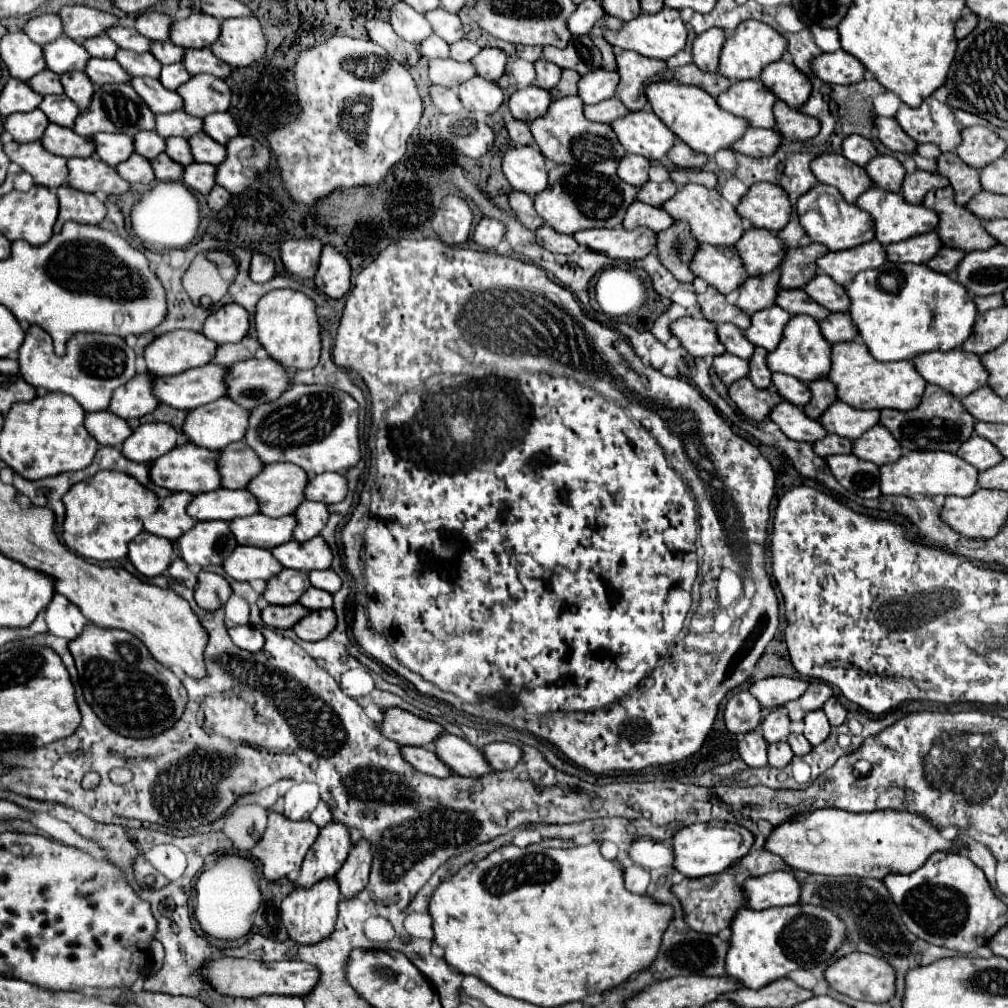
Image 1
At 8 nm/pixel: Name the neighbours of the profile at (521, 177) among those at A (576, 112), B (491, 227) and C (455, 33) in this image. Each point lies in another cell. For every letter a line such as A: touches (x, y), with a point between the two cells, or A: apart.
A: touches (542, 153)
B: apart
C: apart

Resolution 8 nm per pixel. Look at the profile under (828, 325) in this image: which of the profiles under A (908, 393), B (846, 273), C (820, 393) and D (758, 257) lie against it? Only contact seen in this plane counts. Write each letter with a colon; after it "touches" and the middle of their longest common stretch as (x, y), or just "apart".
A: touches (845, 341)
B: apart
C: apart
D: apart

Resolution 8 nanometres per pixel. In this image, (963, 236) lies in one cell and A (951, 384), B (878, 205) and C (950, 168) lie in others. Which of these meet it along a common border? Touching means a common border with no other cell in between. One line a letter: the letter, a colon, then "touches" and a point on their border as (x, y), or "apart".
A: apart
B: touches (935, 214)
C: touches (953, 197)

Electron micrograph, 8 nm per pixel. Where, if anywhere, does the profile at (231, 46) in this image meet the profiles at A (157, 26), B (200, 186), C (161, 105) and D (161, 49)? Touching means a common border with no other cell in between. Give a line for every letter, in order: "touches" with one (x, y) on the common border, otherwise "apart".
A: apart
B: apart
C: apart
D: apart

